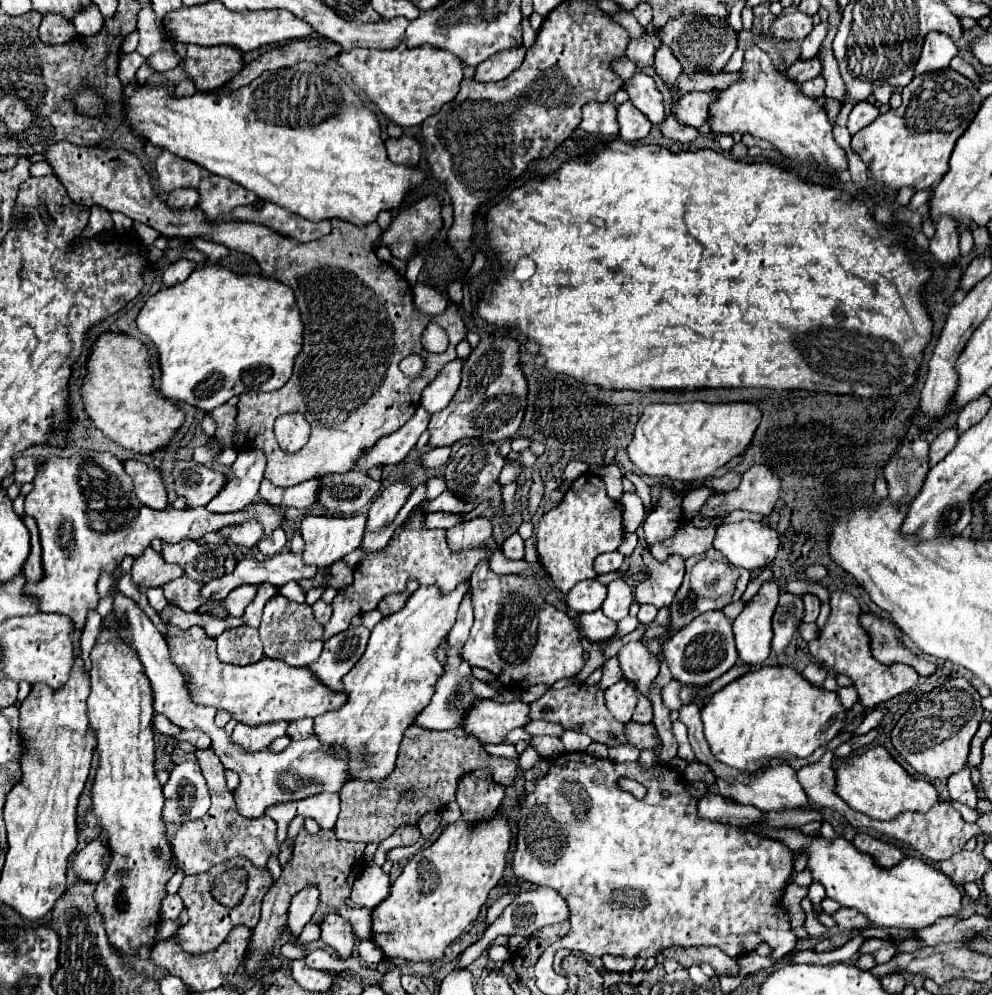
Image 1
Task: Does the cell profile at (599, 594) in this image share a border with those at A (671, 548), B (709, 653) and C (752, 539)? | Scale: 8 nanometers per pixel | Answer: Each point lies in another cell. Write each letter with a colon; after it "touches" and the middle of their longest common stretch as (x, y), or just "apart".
A: apart
B: apart
C: apart

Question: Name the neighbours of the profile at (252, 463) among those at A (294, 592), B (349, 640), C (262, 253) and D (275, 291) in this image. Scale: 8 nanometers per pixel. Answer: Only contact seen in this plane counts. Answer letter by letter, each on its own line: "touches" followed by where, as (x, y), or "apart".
A: apart
B: apart
C: touches (265, 456)
D: apart

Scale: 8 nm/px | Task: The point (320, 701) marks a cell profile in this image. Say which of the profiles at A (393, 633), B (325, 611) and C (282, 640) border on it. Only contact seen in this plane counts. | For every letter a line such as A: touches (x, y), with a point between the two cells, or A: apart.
A: touches (338, 708)
B: apart
C: touches (285, 662)

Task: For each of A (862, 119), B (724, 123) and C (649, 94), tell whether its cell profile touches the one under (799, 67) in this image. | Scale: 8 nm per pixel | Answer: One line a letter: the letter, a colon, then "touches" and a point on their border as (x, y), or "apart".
A: apart
B: touches (790, 78)
C: apart

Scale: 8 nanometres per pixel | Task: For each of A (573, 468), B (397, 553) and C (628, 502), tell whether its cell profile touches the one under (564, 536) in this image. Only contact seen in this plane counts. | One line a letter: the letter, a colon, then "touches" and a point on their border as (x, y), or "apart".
A: touches (579, 476)
B: touches (543, 568)
C: touches (621, 517)

